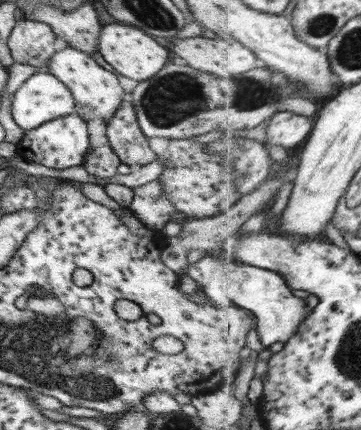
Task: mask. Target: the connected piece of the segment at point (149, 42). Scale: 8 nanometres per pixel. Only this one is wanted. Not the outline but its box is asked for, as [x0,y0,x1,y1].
[97,22,169,82]

